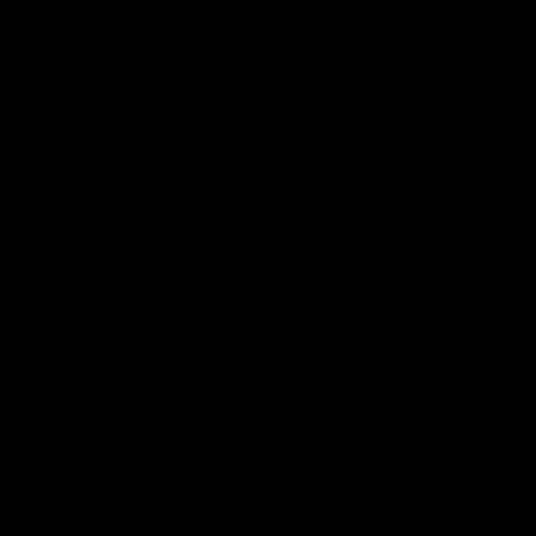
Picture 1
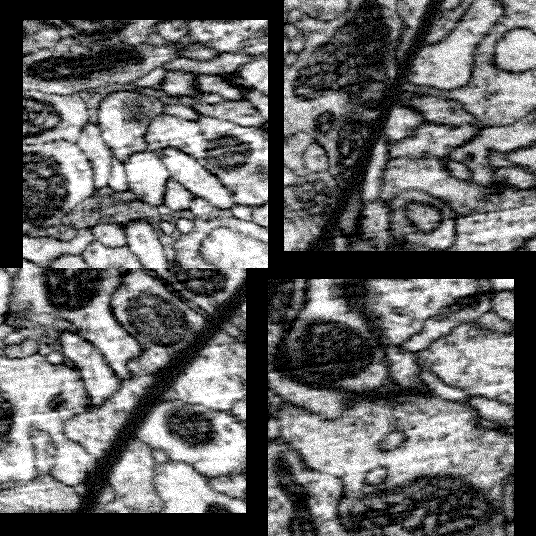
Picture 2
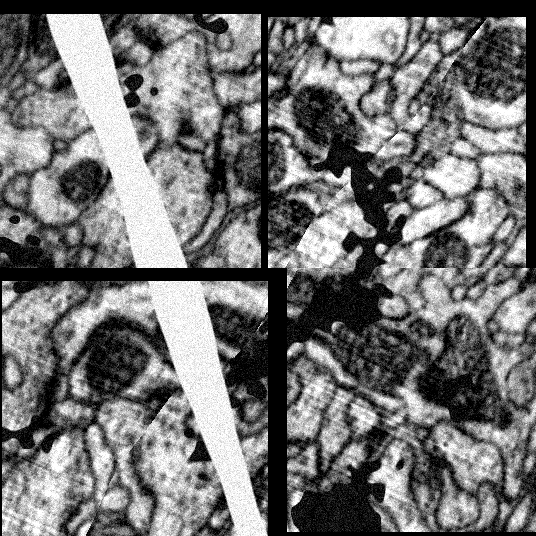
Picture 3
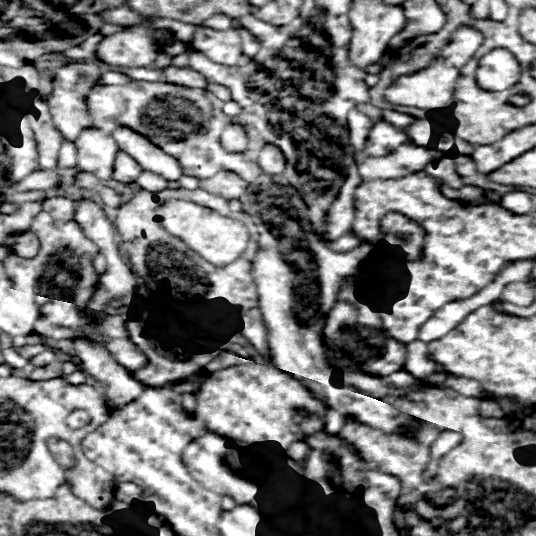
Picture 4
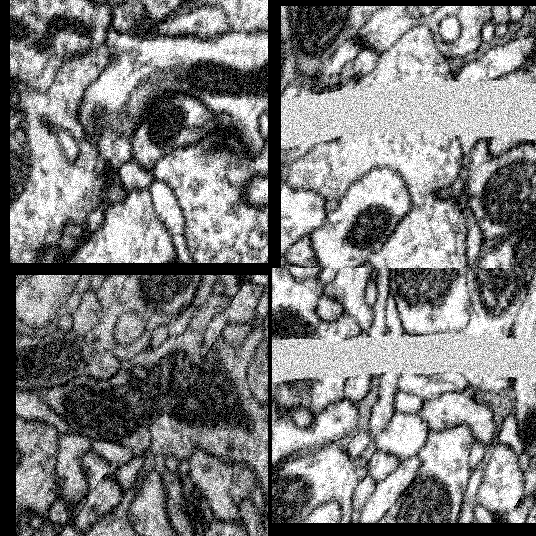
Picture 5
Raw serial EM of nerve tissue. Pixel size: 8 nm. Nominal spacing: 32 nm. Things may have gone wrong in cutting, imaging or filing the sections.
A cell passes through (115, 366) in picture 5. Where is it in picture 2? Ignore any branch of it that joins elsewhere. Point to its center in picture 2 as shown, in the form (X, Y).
(316, 158)

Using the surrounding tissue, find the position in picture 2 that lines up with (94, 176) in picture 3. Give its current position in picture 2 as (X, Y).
(173, 413)

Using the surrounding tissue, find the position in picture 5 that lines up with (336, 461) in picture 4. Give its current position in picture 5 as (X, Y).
(77, 31)

